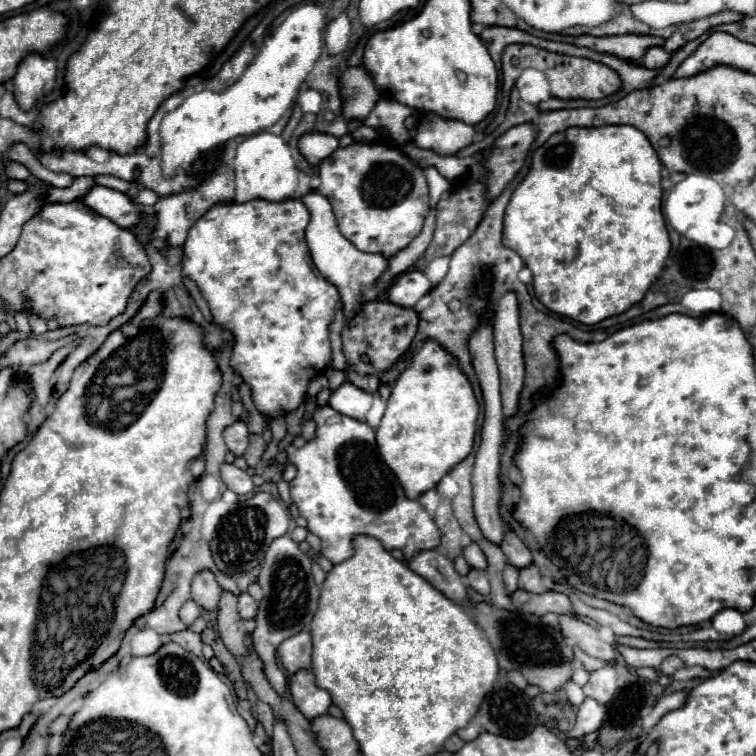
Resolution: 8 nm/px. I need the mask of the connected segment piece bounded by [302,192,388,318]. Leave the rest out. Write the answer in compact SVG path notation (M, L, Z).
M320 192L304 194L302 202L306 204L306 208L310 208L310 216L312 216L306 228L306 242L312 252L312 260L316 268L322 272L322 276L326 276L326 280L330 280L338 288L340 298L344 302L344 316L352 318L362 308L364 302L374 300L378 296L378 292L372 286L376 278L386 270L388 258L370 252L360 252L350 240L346 240L338 230L330 202Z

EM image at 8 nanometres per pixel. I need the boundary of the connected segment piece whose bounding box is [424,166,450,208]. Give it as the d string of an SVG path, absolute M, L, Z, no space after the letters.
M432 166L424 168L424 172L426 172L426 178L428 178L430 208L435 208L442 194L450 190L450 182L444 176L440 176L440 172Z

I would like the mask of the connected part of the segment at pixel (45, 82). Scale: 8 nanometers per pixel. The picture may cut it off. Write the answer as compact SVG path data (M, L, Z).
M28 54L14 76L14 96L20 108L30 110L34 102L48 94L56 82L56 60L42 54Z

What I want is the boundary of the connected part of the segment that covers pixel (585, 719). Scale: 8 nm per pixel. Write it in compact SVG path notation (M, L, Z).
M586 698L584 704L578 708L578 720L576 720L574 728L568 732L568 736L582 738L584 734L598 730L602 726L604 718L606 718L606 706L594 698Z

